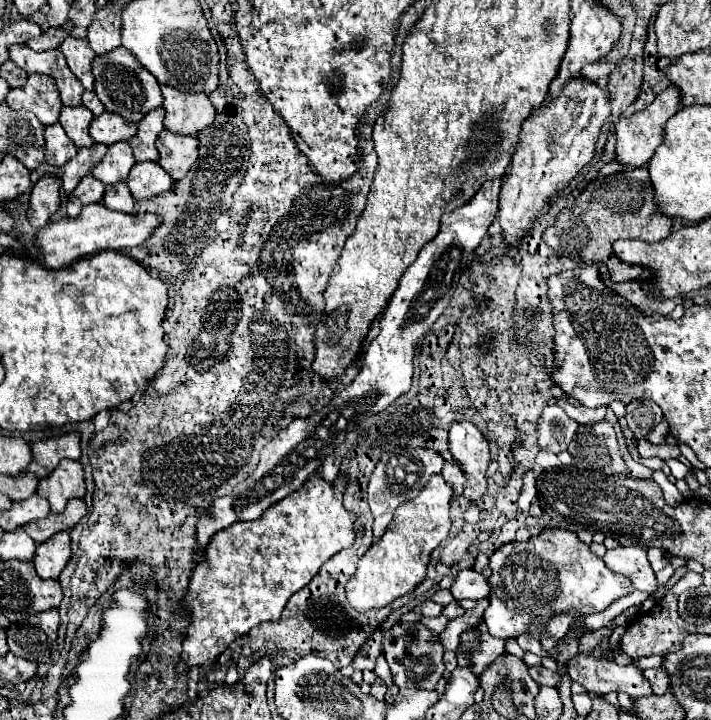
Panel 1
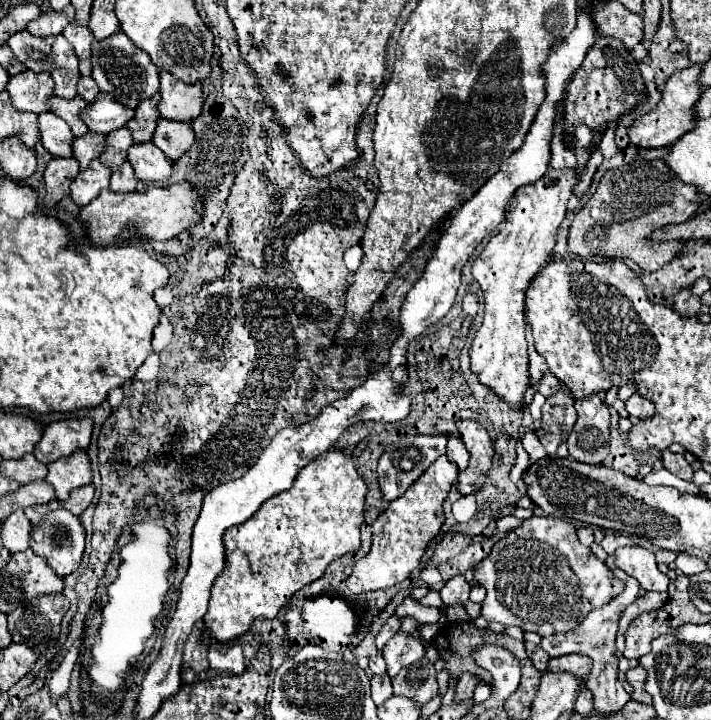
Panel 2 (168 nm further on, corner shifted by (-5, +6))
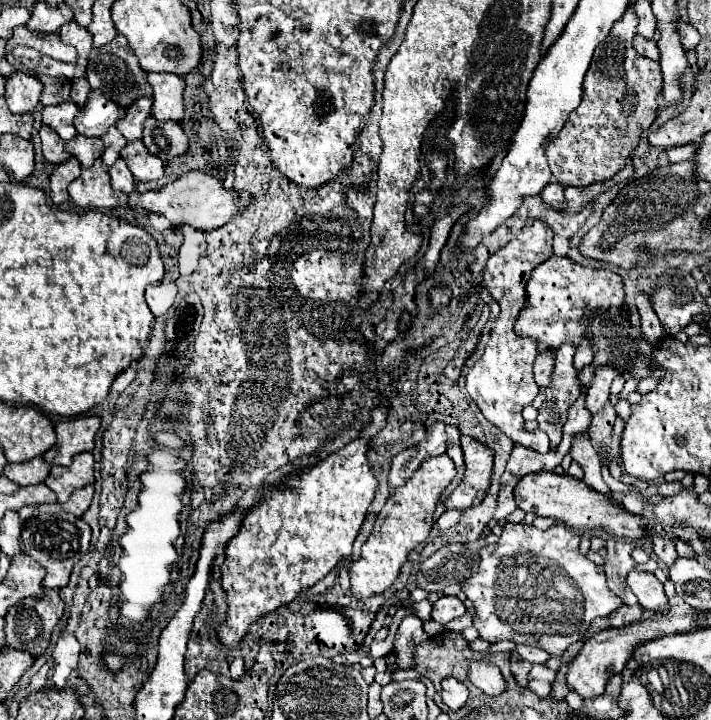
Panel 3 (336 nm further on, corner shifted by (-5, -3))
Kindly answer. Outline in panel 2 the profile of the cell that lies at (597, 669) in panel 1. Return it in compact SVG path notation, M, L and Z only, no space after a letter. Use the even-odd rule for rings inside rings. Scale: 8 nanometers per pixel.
M568 654L568 656L562 656L562 658L552 658L550 670L552 672L568 672L568 674L582 680L582 678L590 676L592 662L590 662L590 658L586 658L582 654Z

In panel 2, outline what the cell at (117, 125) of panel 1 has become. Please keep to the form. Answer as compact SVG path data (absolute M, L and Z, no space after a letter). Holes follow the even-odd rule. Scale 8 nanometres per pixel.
M100 92L98 98L88 104L86 110L82 110L82 118L90 132L106 136L118 128L124 128L134 118L134 110L122 106L120 102L114 102L110 94Z

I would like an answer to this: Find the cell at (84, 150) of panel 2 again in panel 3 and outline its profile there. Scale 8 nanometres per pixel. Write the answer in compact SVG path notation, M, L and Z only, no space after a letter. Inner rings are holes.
M78 135L78 137L74 137L72 141L66 143L66 151L70 155L74 155L80 161L82 167L90 167L102 155L104 145L96 137L82 137L82 135Z

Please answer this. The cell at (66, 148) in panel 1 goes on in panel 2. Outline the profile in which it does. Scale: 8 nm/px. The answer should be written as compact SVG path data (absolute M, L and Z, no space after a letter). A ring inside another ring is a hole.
M44 112L38 120L40 126L40 136L42 136L42 146L58 158L72 158L72 142L74 134L66 126L62 118L58 118L52 112Z

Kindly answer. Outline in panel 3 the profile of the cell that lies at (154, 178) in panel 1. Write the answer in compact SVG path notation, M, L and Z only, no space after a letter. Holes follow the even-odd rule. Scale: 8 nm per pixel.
M130 141L120 155L128 163L136 181L152 181L164 175L164 163L158 157L150 155L142 141Z

